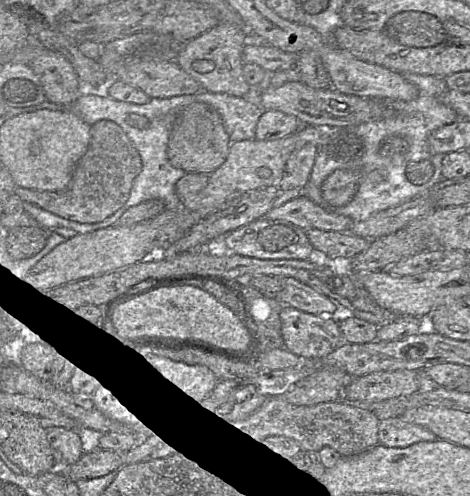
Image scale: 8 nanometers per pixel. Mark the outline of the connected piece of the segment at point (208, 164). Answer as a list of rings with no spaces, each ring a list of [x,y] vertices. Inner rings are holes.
[[[196,102],[184,107],[176,115],[169,134],[167,158],[173,167],[186,173],[211,174],[225,162],[231,143],[219,113],[205,103]]]

